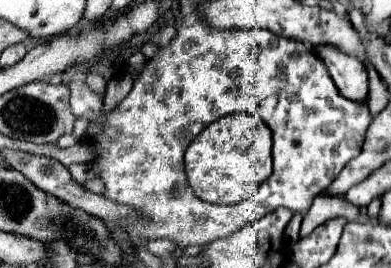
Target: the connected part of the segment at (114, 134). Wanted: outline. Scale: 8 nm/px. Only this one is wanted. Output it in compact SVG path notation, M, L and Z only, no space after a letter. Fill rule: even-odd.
M203 19L183 21L177 27L177 35L167 47L145 63L135 77L131 93L115 109L103 109L103 95L89 89L83 79L71 81L71 111L75 117L85 117L99 133L91 137L89 147L93 151L91 169L103 181L103 197L119 205L137 209L143 217L135 225L121 227L133 241L141 239L171 239L179 247L207 245L231 235L249 223L259 221L277 207L287 207L293 213L307 213L313 199L323 193L341 169L357 157L365 133L363 133L363 109L361 103L349 101L339 95L323 59L307 49L305 43L279 37L267 29L215 29ZM231 113L253 113L273 133L273 175L261 185L257 195L247 201L229 205L215 205L201 201L195 193L189 193L187 175L183 169L183 155L187 145L213 121Z

